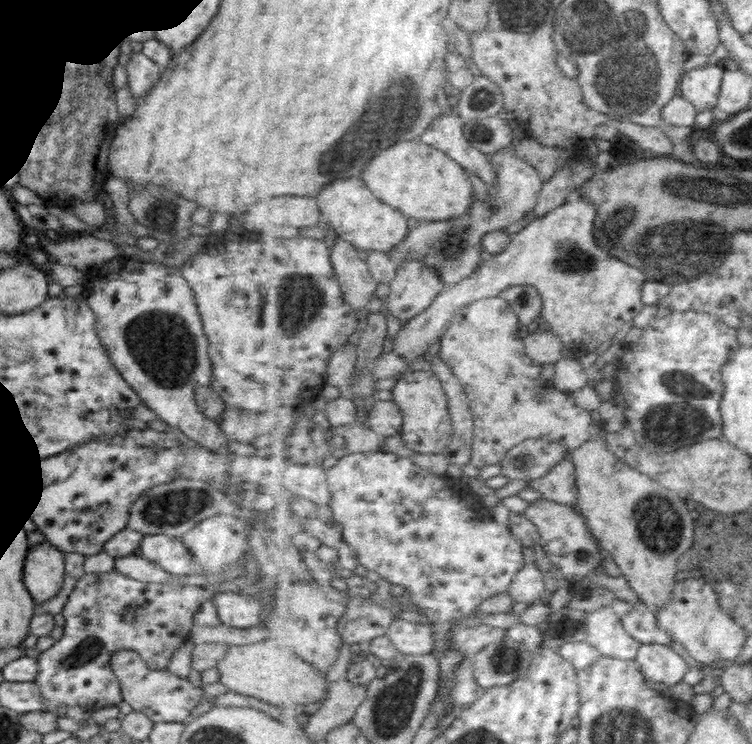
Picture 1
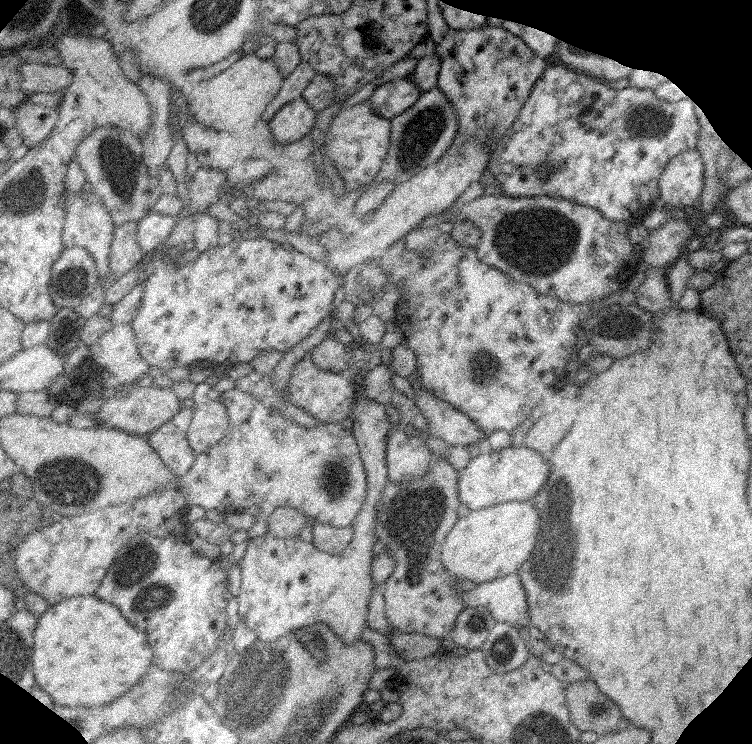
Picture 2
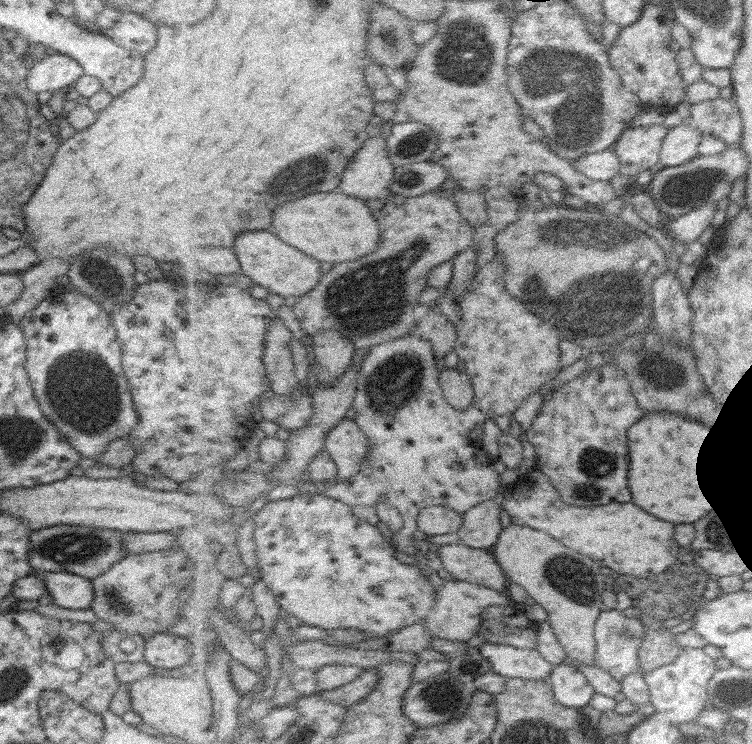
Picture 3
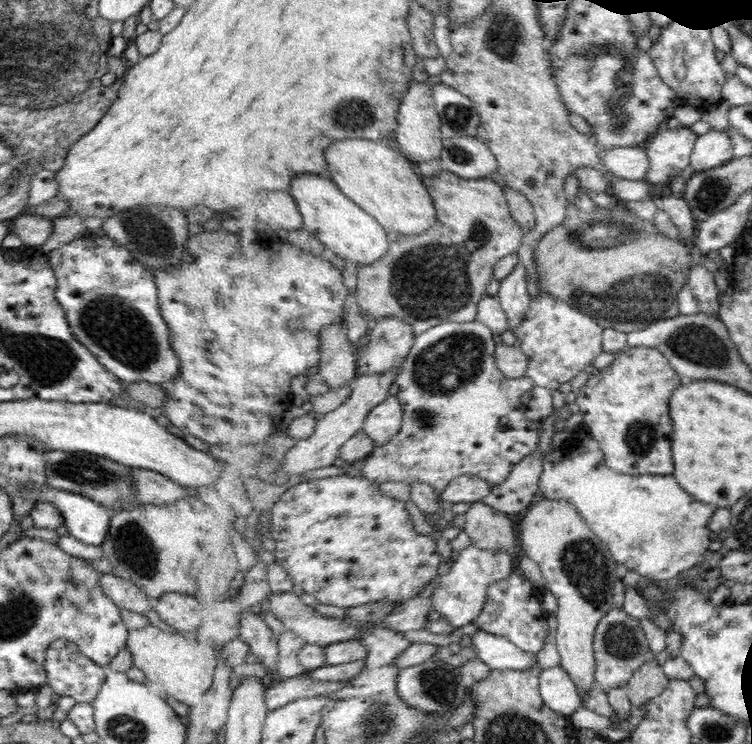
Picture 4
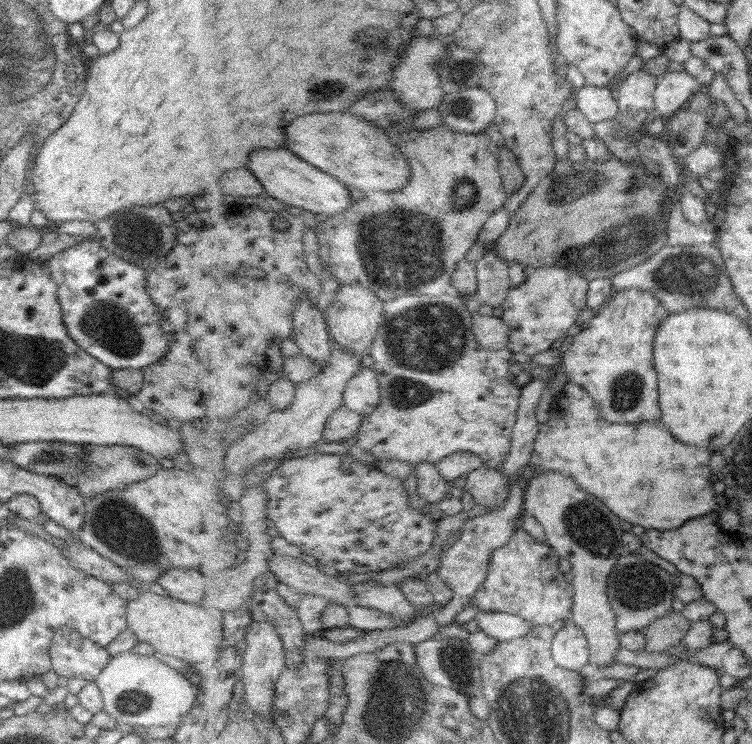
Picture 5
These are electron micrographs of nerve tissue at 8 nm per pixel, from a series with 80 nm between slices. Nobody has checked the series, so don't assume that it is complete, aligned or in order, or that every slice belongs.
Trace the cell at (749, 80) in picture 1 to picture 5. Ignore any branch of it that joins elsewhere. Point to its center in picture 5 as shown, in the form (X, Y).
(674, 90)

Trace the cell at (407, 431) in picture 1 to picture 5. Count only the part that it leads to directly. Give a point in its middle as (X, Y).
(364, 394)

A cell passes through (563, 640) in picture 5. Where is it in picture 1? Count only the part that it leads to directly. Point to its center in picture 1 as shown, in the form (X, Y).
(659, 663)

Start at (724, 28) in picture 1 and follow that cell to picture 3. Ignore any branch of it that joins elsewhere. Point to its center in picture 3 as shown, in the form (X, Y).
(720, 118)

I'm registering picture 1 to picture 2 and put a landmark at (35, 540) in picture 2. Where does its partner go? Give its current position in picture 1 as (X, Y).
(724, 512)

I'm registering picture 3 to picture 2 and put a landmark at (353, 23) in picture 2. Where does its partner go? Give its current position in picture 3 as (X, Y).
(58, 671)

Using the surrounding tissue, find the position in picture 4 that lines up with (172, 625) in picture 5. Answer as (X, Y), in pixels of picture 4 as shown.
(165, 655)

